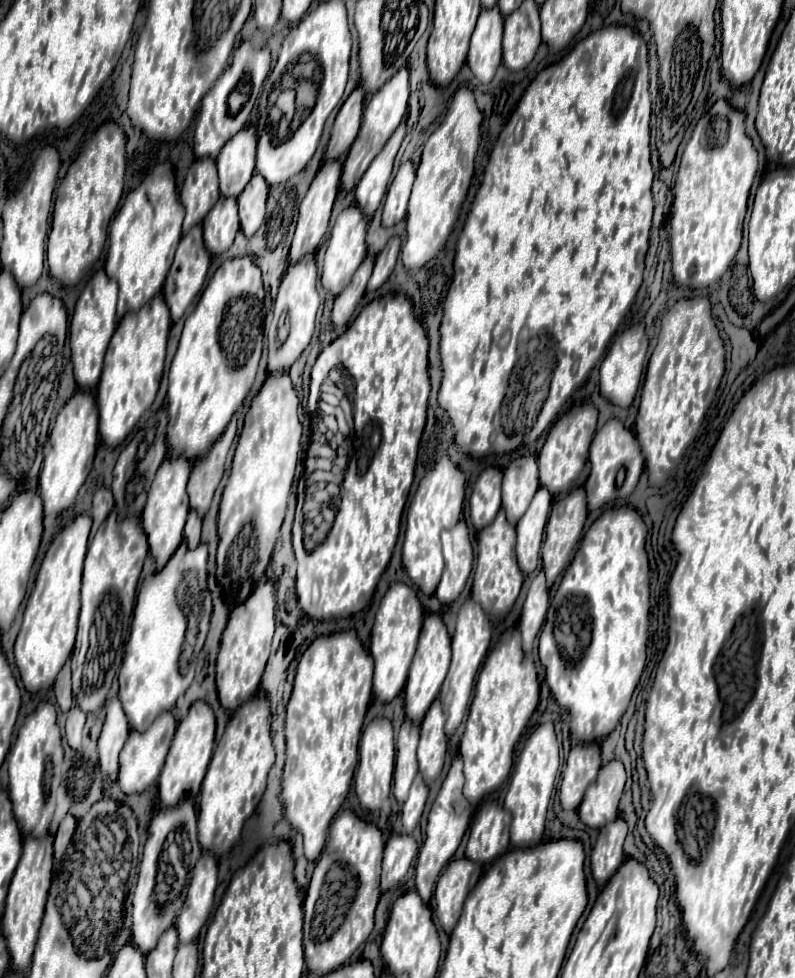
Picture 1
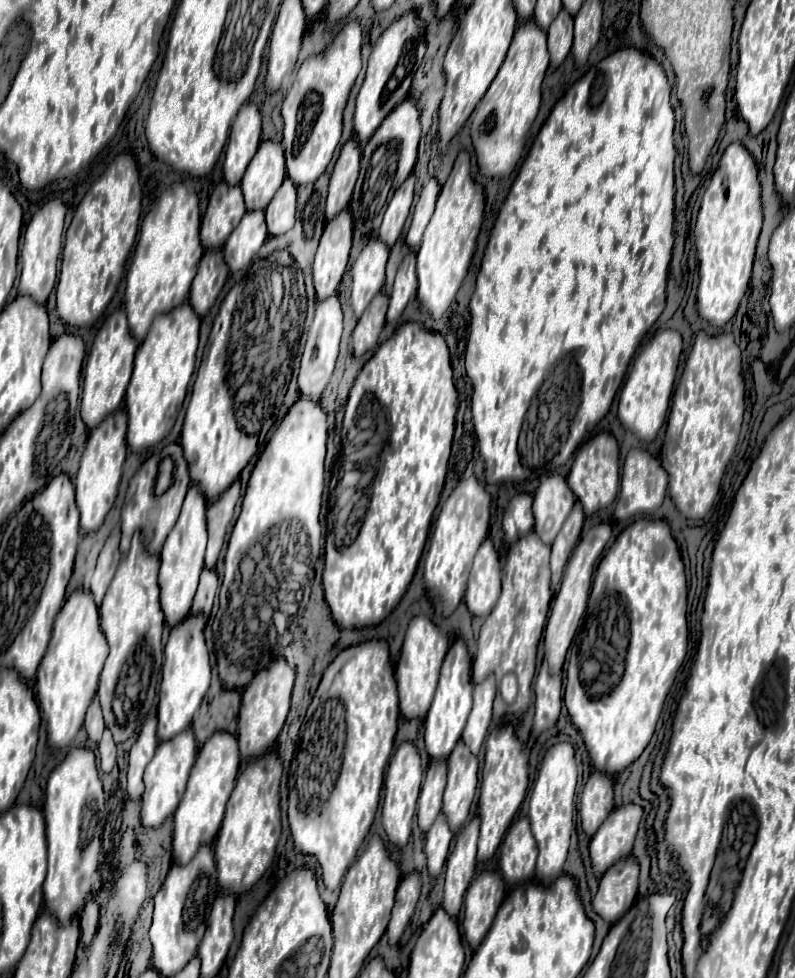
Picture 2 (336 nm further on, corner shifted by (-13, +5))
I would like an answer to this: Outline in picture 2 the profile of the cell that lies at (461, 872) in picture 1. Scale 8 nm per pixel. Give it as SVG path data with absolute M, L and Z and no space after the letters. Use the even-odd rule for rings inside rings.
M497 872L477 874L465 894L465 938L471 948L477 948L489 930L493 916L501 904L503 892L499 892L501 876Z

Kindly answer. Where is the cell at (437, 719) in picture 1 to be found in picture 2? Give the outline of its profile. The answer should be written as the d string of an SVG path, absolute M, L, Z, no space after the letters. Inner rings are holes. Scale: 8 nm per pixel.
M459 740L447 758L447 766L449 774L443 796L443 812L453 832L457 832L469 816L469 808L477 790L477 756L473 756Z

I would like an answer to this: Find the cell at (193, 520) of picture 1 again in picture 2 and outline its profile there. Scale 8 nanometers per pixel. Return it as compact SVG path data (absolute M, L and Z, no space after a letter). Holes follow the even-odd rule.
M203 568L201 578L199 578L199 588L197 588L197 594L195 594L195 600L193 600L193 612L199 612L199 610L205 612L205 614L211 612L217 584L219 584L217 572L209 570L209 568Z

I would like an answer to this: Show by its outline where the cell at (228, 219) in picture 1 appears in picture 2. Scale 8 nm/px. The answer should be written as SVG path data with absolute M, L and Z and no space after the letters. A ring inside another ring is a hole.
M261 210L245 212L237 228L231 232L223 246L223 256L231 272L244 270L251 263L251 258L259 252L267 238L265 214Z

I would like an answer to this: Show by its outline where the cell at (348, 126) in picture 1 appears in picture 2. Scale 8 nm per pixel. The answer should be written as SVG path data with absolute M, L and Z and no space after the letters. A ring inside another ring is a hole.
M349 138L341 148L341 154L335 162L329 182L329 196L327 196L327 218L333 218L337 212L349 206L357 176L359 176L359 160L361 150L355 138Z

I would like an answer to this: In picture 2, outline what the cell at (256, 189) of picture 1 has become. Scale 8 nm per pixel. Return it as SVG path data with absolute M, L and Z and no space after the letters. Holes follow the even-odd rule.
M285 178L281 188L265 208L265 222L271 236L285 234L293 226L295 206L297 206L297 188L289 178Z

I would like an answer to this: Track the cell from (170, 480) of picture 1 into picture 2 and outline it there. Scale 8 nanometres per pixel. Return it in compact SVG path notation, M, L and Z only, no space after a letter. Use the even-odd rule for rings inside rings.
M191 484L187 496L183 500L181 514L169 532L163 548L161 548L161 568L159 568L159 584L161 584L161 608L165 614L167 626L179 624L191 610L191 602L197 590L199 574L203 570L203 556L207 544L207 518L205 518L207 500L197 484Z

